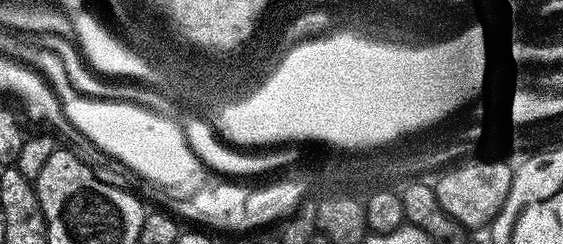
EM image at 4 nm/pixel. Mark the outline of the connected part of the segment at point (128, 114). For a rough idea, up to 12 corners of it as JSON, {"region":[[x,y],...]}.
{"region":[[50,80],[67,120],[137,177],[203,185],[177,120]]}

